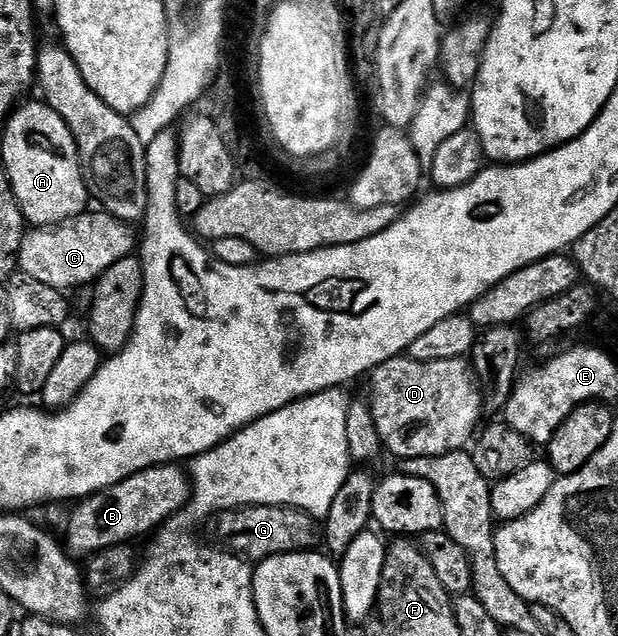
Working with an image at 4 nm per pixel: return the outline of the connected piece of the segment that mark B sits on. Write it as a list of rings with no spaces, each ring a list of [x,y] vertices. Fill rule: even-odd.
[[[180,464],[156,465],[139,471],[110,489],[93,493],[76,502],[69,526],[65,529],[63,544],[70,554],[92,555],[112,545],[132,542],[132,537],[152,534],[161,528],[169,518],[185,508],[191,492],[191,477]],[[82,537],[82,541],[80,541]]]

